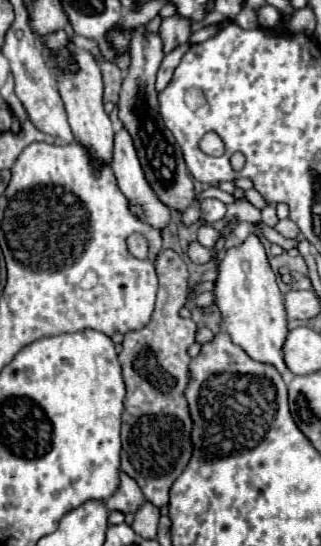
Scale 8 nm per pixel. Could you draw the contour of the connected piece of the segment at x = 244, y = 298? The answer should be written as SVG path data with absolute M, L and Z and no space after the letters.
M253 235L239 247L227 251L217 273L217 307L221 311L221 327L251 359L273 365L279 373L287 373L283 361L283 341L287 339L287 315L283 309L283 295L277 287L275 273L267 263L265 249Z

